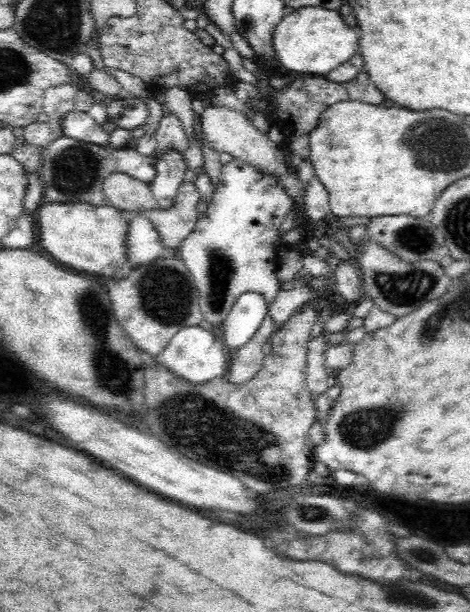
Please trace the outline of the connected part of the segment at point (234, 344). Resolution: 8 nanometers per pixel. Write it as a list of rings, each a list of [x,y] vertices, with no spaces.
[[[247,292],[239,296],[222,322],[224,346],[228,352],[239,350],[253,338],[267,316],[269,307],[266,299],[257,292]]]

